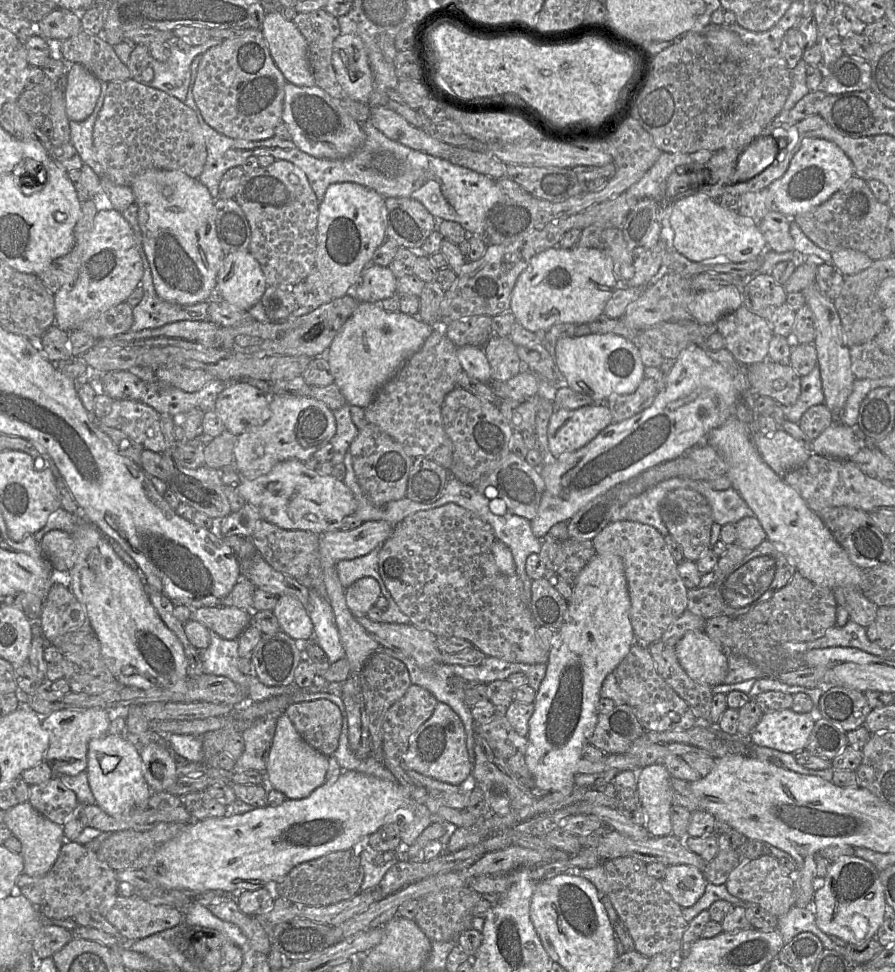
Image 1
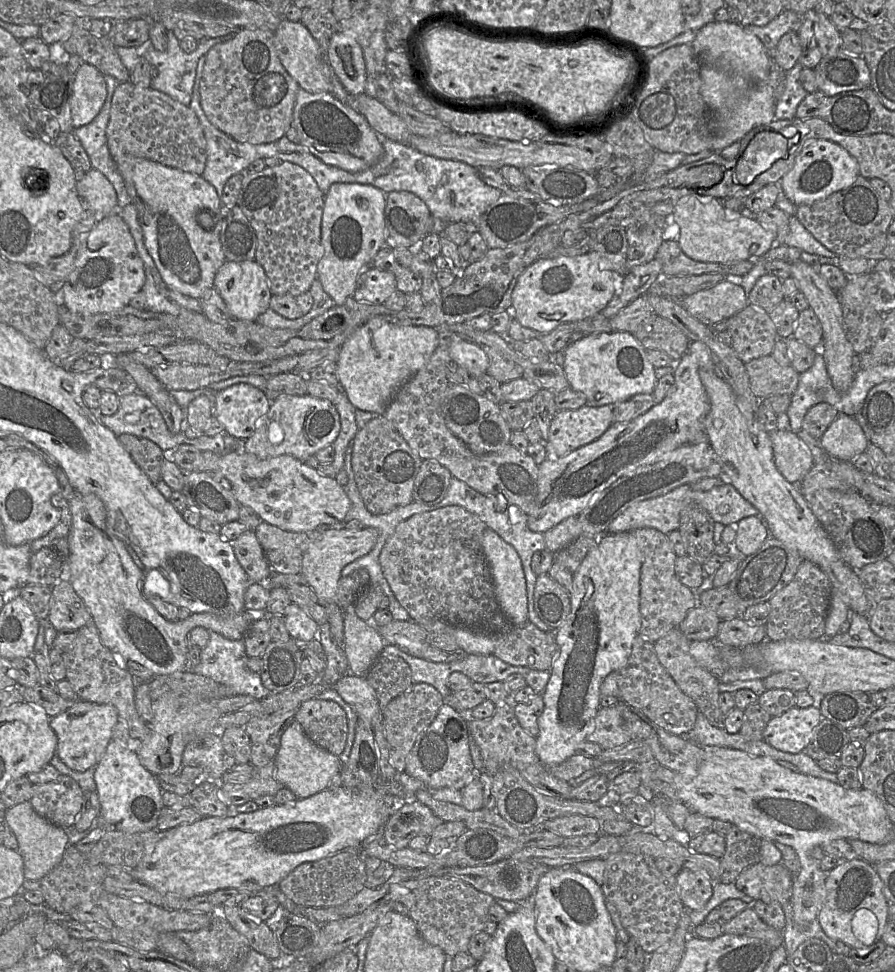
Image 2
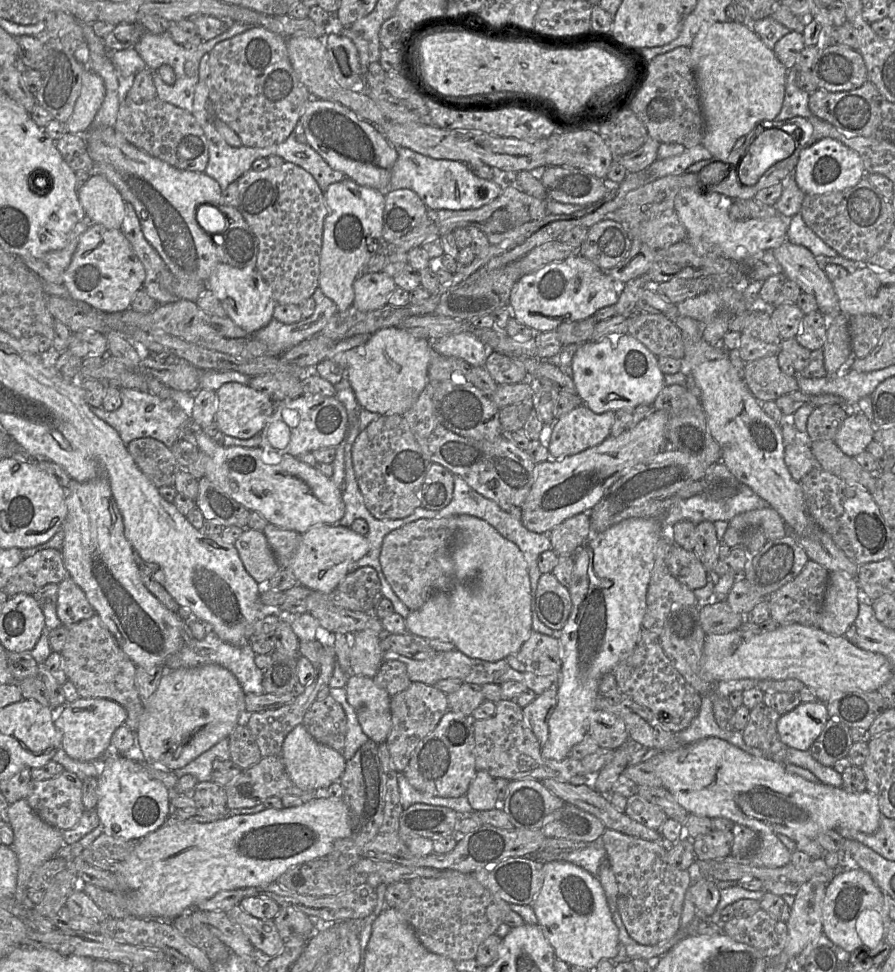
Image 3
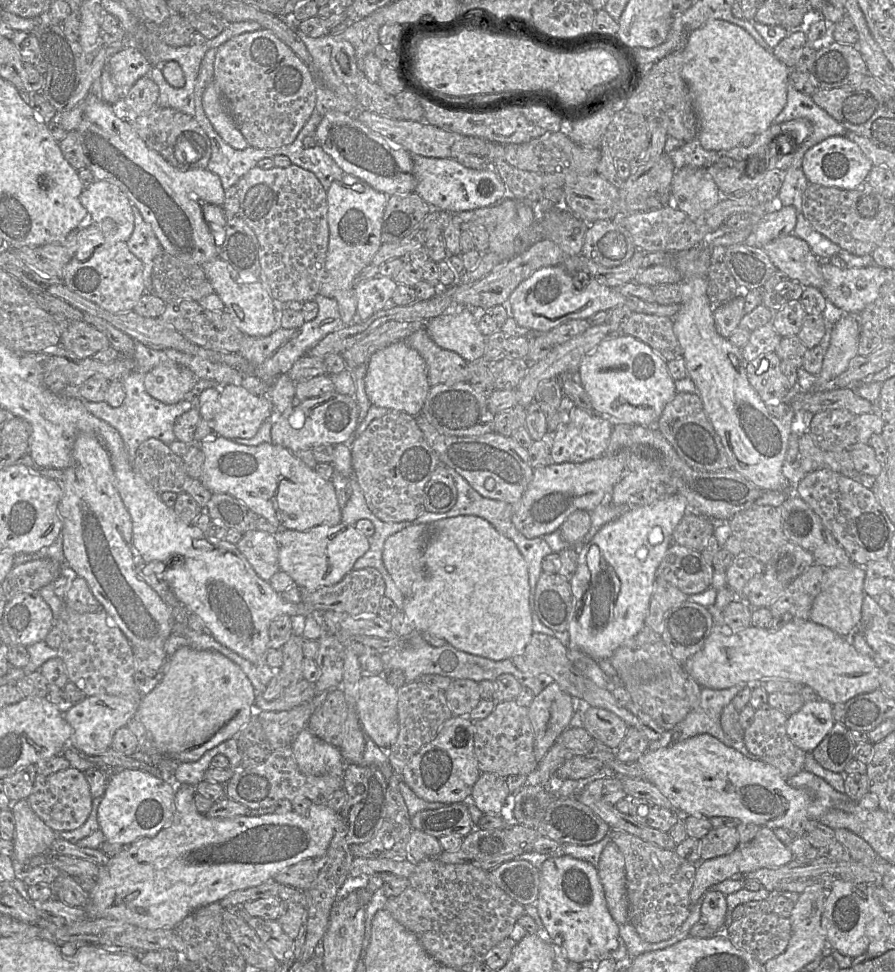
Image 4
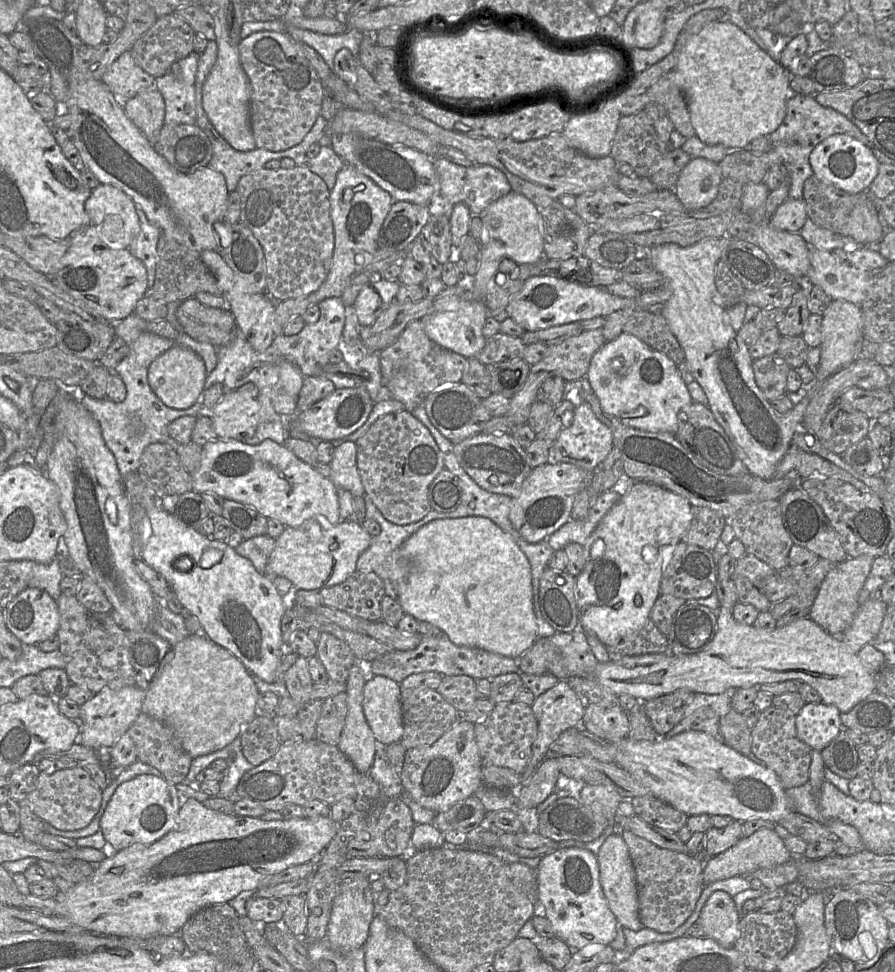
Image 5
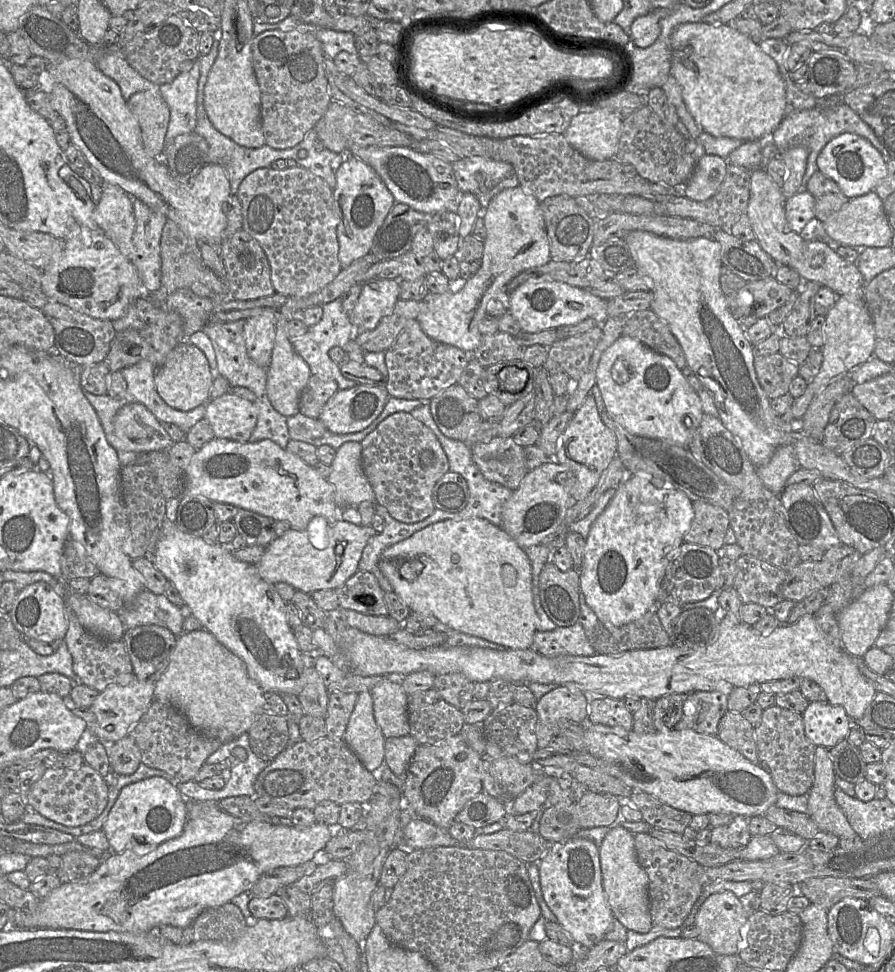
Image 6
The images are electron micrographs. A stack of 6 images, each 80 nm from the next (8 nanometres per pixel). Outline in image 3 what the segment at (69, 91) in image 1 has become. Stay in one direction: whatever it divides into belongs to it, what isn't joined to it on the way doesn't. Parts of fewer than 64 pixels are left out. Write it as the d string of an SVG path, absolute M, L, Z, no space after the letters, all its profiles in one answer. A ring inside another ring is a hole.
M88 69L82 79L80 95L75 103L73 113L66 123L69 132L84 135L100 110L106 94L103 79Z

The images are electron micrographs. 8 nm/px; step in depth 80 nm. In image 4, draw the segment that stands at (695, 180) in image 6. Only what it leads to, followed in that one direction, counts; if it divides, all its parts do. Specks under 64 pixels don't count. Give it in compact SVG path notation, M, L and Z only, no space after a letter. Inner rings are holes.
M683 167L675 170L671 185L676 207L691 219L713 208L720 200L734 198L723 194L707 169Z

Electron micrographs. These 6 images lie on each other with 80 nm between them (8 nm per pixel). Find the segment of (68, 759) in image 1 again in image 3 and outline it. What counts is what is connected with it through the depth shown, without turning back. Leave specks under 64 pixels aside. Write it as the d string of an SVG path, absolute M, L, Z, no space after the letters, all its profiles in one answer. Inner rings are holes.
M79 698L65 704L62 713L54 721L62 733L62 749L74 760L91 762L111 750L114 731L125 723L127 711L115 701L104 698Z

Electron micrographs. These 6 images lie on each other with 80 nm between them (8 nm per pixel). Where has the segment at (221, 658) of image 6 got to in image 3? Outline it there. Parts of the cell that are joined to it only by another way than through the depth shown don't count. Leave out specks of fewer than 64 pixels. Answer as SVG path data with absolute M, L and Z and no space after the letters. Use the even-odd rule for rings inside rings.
M206 664L195 668L178 668L178 669L172 670L169 673L163 672L163 677L161 678L156 691L145 702L145 704L143 704L143 713L140 717L139 725L137 729L137 739L138 739L140 750L143 755L144 762L151 765L164 766L169 771L174 771L176 769L186 766L188 763L193 761L199 755L209 750L217 742L219 742L222 739L228 738L230 733L239 724L239 718L242 717L242 715L246 714L245 696L246 694L244 693L237 678L229 670L217 664Z

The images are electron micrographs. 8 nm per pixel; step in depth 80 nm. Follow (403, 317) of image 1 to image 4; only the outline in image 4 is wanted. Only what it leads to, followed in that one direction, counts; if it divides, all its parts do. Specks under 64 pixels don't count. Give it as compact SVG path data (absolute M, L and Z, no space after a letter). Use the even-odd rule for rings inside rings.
M404 340L397 341L376 351L366 365L365 391L372 405L384 407L390 411L405 412L413 417L421 413L430 384L426 363L415 349L411 348Z

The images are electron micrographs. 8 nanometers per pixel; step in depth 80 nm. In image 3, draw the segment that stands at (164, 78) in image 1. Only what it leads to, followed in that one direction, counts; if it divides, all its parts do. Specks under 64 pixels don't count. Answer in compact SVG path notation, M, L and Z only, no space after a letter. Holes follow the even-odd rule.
M232 23L226 32L211 40L203 41L196 50L188 50L183 45L176 43L168 30L162 34L153 34L143 29L141 37L134 48L146 63L147 68L153 71L153 82L157 91L157 97L192 113L194 92L199 79L199 65L203 55L209 53L218 43L231 39L253 26L255 25ZM163 64L170 65L174 69L176 81L172 85L165 83L158 73L159 67Z

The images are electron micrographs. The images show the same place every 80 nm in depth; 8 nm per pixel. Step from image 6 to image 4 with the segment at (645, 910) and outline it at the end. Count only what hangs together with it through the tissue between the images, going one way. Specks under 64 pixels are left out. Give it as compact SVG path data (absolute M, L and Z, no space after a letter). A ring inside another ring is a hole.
M612 841L601 853L598 876L604 889L610 915L617 924L628 923L625 863L623 855Z

